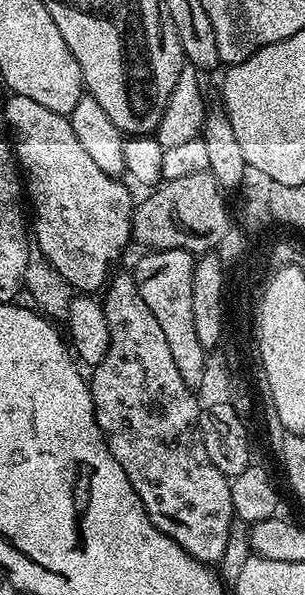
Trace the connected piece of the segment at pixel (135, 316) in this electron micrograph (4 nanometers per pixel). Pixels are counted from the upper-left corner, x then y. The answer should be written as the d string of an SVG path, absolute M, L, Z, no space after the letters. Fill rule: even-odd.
M119 272L110 279L103 292L109 345L103 362L92 369L93 380L91 376L88 381L89 393L93 396L93 413L111 454L115 454L115 462L123 466L153 525L170 536L183 550L187 550L187 554L203 564L213 566L223 558L230 544L228 528L234 518L229 489L231 480L221 473L215 462L211 462L207 446L203 446L202 405L197 404L193 397L194 389L183 382L179 369L175 367L167 337L155 314L151 314L151 306L143 302L136 279L130 273L128 276L125 272Z

